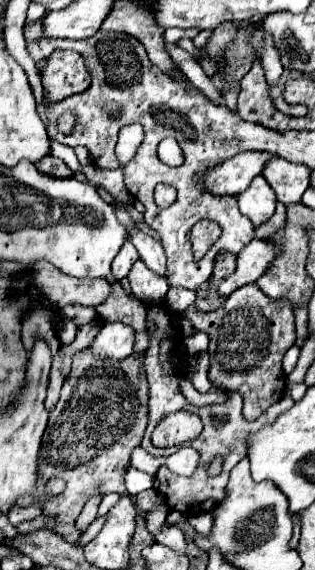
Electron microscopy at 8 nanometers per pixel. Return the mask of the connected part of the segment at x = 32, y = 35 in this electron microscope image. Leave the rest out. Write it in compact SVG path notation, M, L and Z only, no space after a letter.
M41 19L37 21L37 23L33 23L33 25L25 25L25 39L27 41L39 41L41 39L41 35L43 35L43 25L41 25Z

